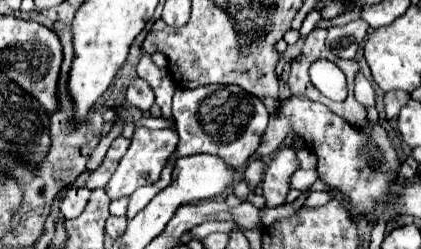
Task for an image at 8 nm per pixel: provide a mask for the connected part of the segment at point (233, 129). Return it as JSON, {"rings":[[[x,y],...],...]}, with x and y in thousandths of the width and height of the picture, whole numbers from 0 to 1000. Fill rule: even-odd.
{"rings":[[[477,345],[477,353],[458,353],[458,361],[444,361],[444,353],[416,361],[411,474],[416,474],[416,514],[425,538],[425,578],[420,578],[411,627],[397,643],[392,683],[382,691],[378,723],[359,747],[325,755],[306,787],[302,884],[311,884],[330,843],[340,843],[373,771],[382,771],[387,755],[397,755],[406,739],[406,691],[411,691],[416,643],[430,627],[492,610],[492,618],[511,618],[511,627],[530,635],[534,659],[553,683],[577,675],[601,635],[601,610],[610,602],[610,578],[634,514],[639,450],[615,394],[577,369],[572,353],[525,345],[525,361],[511,361],[511,345]]]}

